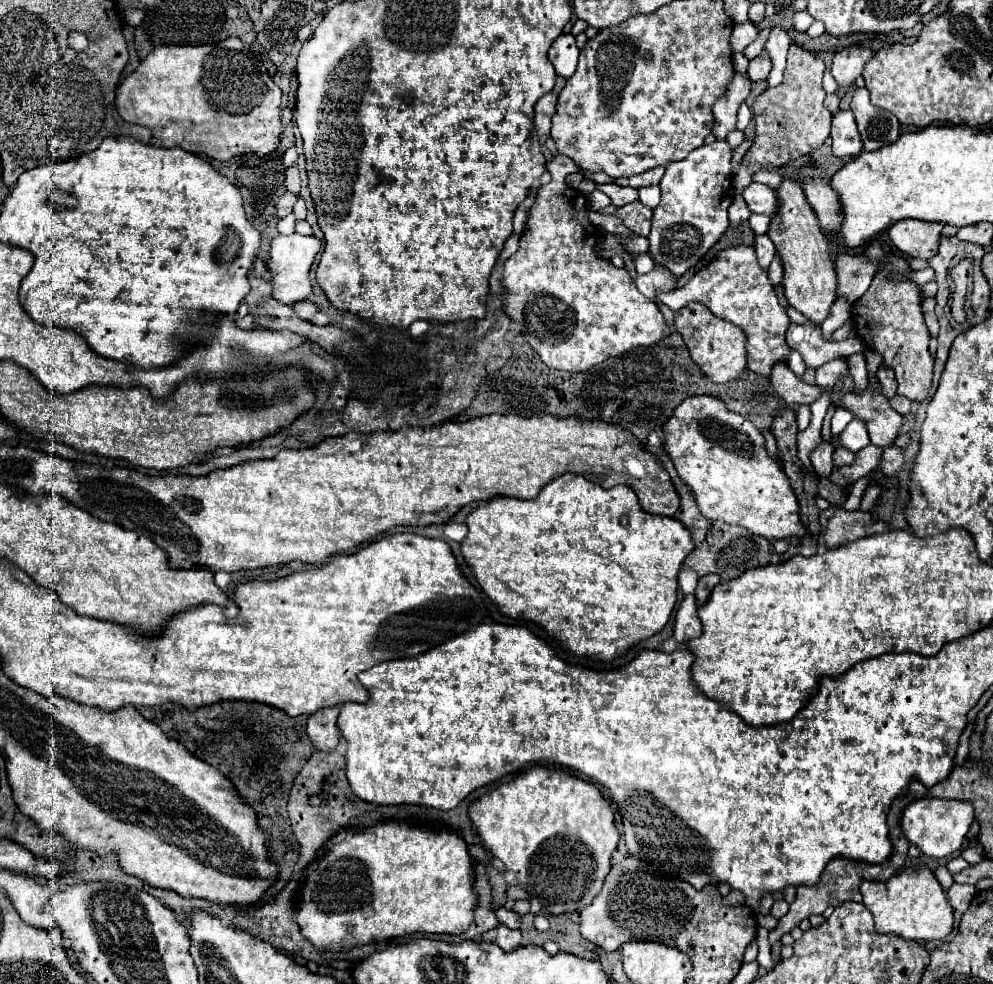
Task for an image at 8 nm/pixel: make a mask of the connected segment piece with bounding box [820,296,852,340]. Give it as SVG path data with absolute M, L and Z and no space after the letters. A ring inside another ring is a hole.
M840 296L840 298L834 302L834 306L832 306L832 318L828 318L828 320L820 326L820 328L822 328L822 336L824 336L826 340L832 340L834 330L838 330L844 322L849 321L851 316L851 304L844 296Z

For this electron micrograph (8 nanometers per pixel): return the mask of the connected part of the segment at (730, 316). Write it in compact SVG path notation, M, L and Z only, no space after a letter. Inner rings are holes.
M742 244L722 250L704 268L700 268L686 286L672 290L672 294L660 294L660 302L664 302L674 312L684 304L698 302L718 318L728 320L744 330L748 370L762 378L770 378L772 366L776 366L776 362L784 364L790 356L790 346L786 346L784 340L784 332L790 326L790 320L776 298L768 272L758 264L754 246Z

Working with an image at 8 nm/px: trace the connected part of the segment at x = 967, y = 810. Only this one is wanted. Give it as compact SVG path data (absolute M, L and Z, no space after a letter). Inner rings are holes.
M930 796L912 802L910 806L906 806L902 814L902 830L906 838L914 846L918 846L926 856L934 856L934 858L944 858L954 854L962 846L964 836L972 822L974 822L974 806L970 802L930 798Z

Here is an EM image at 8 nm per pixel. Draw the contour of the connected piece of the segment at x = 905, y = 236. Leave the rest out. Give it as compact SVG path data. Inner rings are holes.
M900 220L896 222L888 234L892 246L908 258L932 258L938 250L940 230L944 224L940 222L924 222L924 220Z

